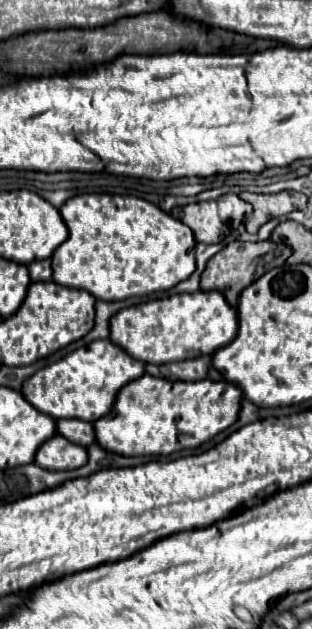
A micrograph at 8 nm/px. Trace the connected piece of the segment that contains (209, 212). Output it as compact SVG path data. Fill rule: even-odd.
M217 201L191 203L181 209L179 219L191 227L193 235L201 243L219 243L221 239L221 219L217 213Z

